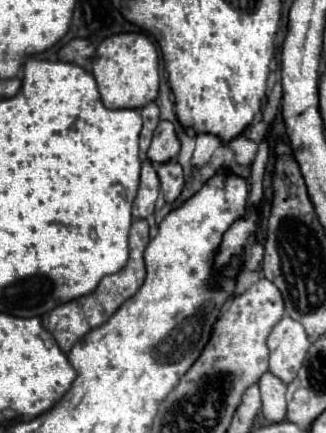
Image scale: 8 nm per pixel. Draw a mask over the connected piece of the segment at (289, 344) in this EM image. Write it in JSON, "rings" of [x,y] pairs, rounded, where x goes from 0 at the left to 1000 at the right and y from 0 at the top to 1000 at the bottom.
{"rings":[[[868,732],[819,778],[825,801],[825,857],[856,871],[874,889],[887,889],[948,806],[948,783],[917,741],[893,732]]]}

